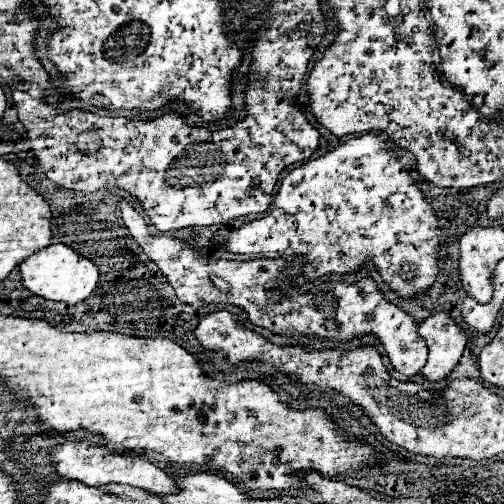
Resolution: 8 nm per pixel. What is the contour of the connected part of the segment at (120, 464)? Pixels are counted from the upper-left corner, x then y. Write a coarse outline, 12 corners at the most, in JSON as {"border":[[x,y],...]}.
{"border":[[88,440],[52,450],[58,474],[86,486],[180,492],[152,462]]}

